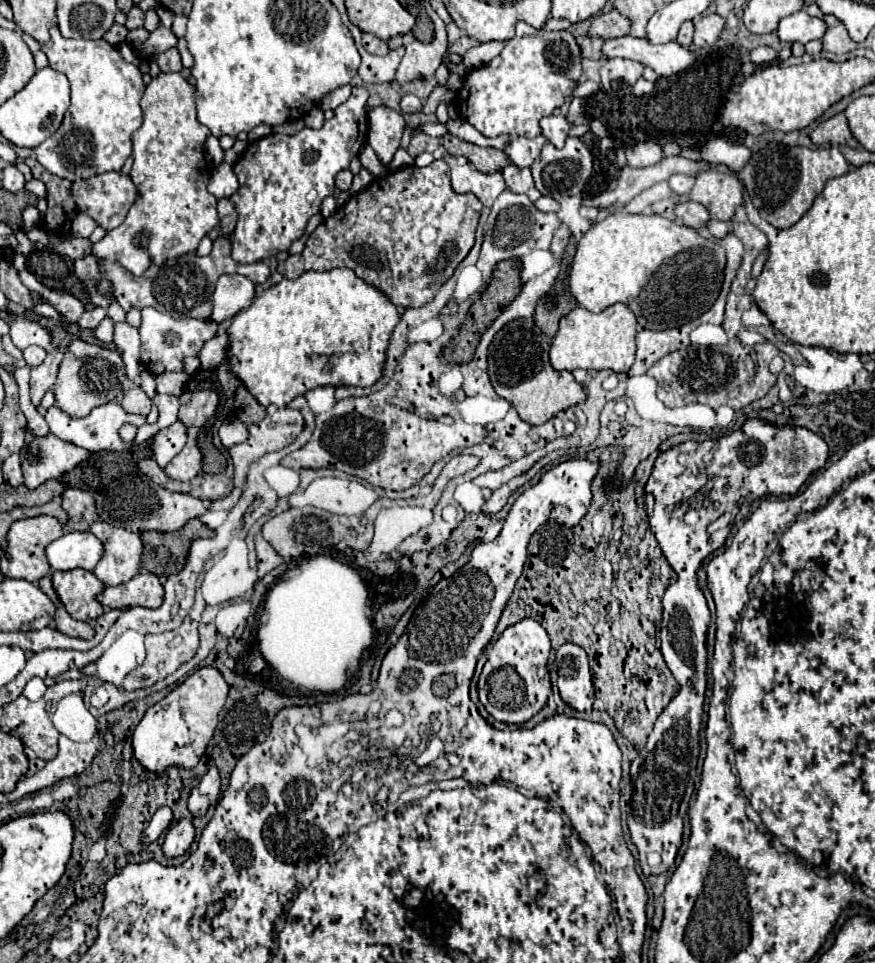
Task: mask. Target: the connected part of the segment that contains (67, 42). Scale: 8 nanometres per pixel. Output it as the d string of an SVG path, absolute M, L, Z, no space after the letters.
M51 27L49 33L51 41L35 53L35 65L37 69L51 65L55 71L63 71L71 83L71 105L61 127L35 149L37 161L49 173L69 181L87 179L105 171L121 171L125 159L131 155L131 135L143 123L139 101L145 83L139 67L127 63L117 47L105 39L65 39L57 27Z

